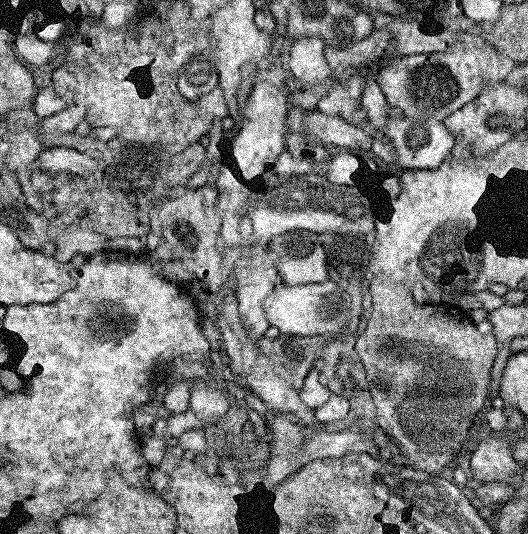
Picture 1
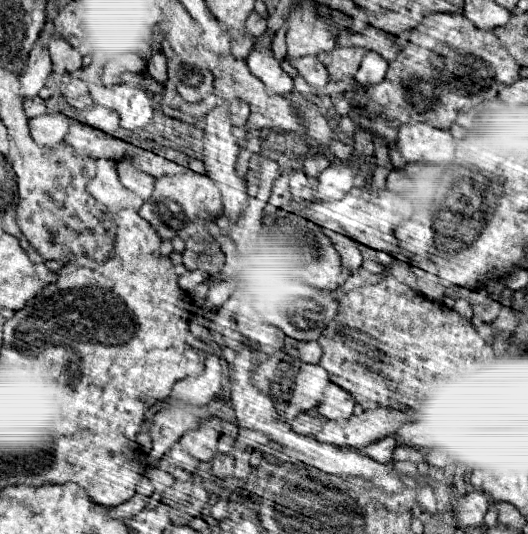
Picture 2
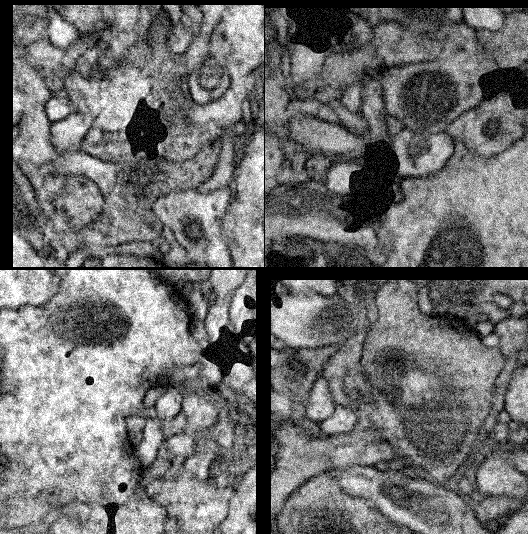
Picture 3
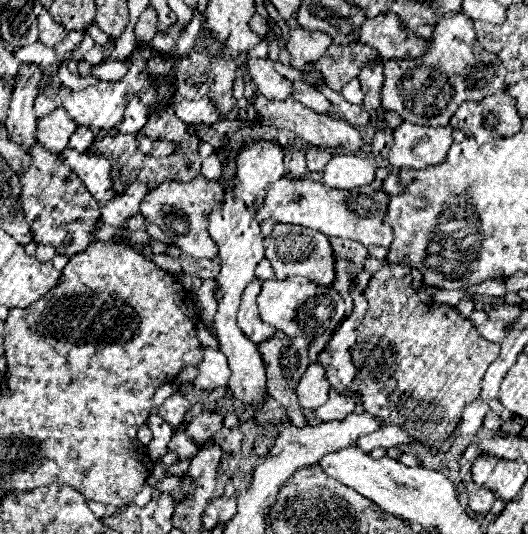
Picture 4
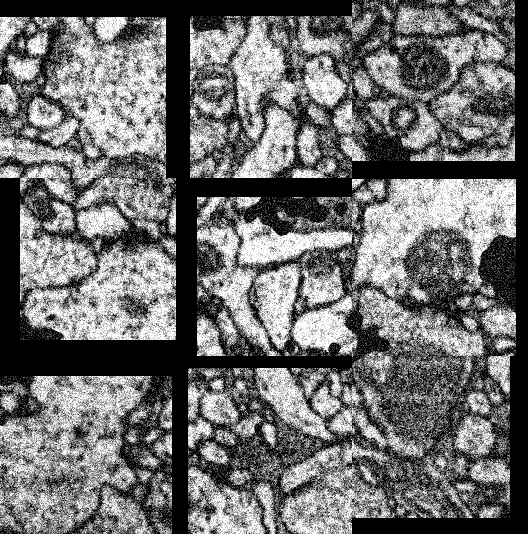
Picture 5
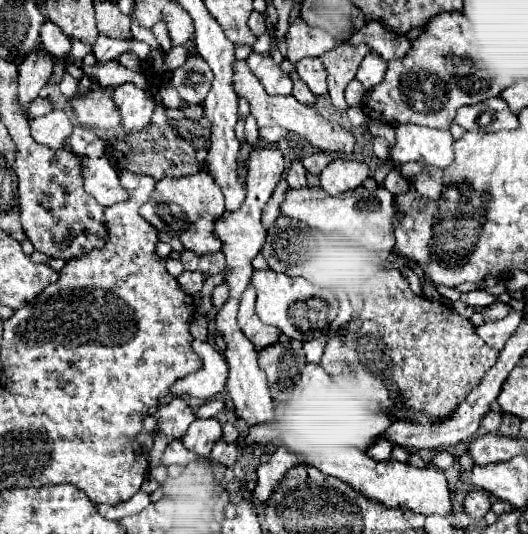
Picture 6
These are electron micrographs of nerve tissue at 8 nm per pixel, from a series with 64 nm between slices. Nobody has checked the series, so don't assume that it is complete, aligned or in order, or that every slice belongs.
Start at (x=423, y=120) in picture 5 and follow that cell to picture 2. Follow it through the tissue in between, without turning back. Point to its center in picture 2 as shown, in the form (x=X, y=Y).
(x=420, y=143)

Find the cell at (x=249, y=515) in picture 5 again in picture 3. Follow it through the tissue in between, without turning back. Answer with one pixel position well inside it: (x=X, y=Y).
(x=200, y=509)

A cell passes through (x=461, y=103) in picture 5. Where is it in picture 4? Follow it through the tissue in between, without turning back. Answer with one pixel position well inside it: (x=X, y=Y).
(x=497, y=116)

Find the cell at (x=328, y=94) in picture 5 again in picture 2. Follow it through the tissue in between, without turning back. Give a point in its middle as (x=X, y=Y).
(x=307, y=35)

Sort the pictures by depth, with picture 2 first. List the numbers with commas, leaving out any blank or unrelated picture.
2, 6, 4, 3, 1, 5

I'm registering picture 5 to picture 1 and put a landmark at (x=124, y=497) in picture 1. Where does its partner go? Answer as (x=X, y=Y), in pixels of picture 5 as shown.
(x=119, y=517)

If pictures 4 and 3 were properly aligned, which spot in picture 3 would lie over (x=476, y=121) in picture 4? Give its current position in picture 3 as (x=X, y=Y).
(x=476, y=129)

